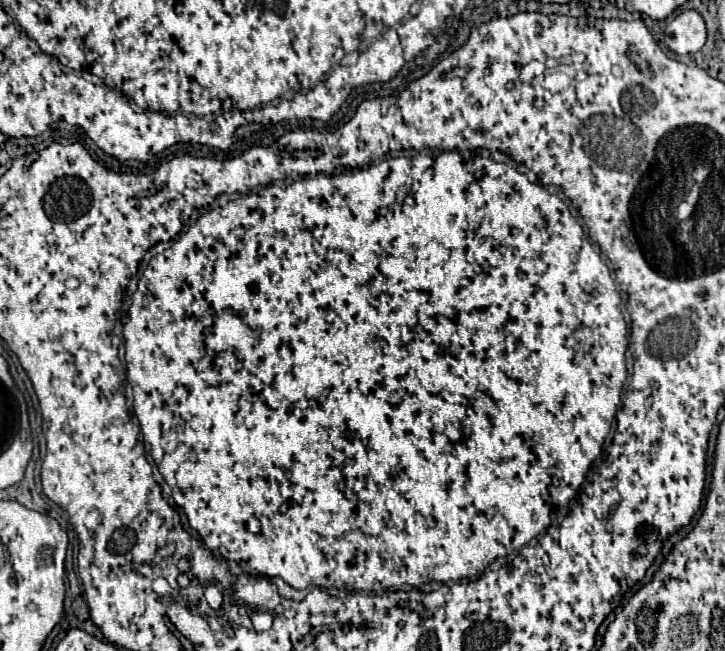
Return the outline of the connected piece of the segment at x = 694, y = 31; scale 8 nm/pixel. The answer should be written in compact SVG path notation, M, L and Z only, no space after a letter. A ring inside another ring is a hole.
M695 10L681 12L665 28L665 44L675 54L695 54L703 48L705 40L705 22Z

